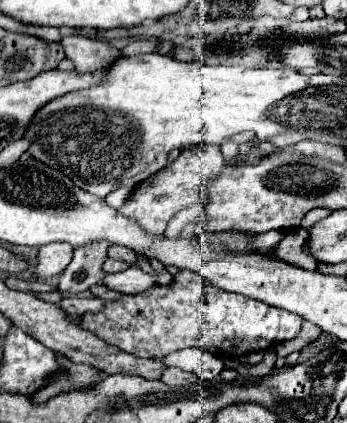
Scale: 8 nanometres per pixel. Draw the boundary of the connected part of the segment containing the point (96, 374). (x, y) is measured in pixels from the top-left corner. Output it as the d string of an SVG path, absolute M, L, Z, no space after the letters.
M58 354L58 360L62 364L62 370L66 370L67 376L50 382L34 394L34 402L44 402L56 394L78 390L78 388L88 388L103 379L106 375L96 368L85 364L76 364Z

